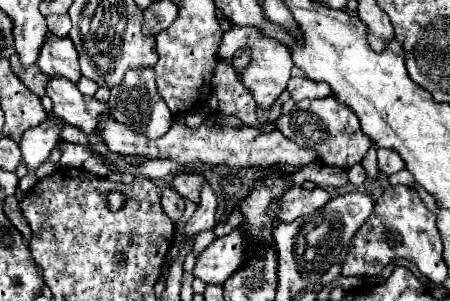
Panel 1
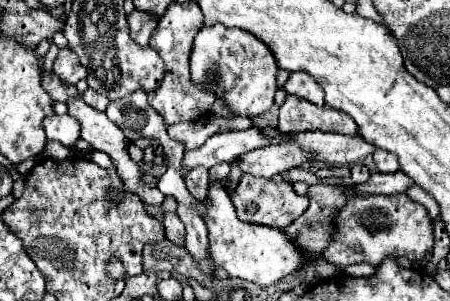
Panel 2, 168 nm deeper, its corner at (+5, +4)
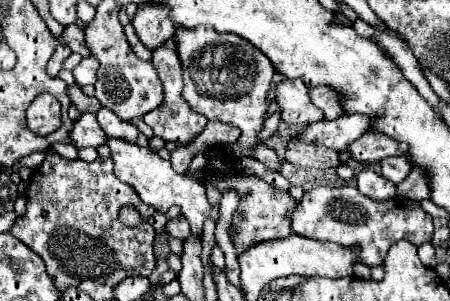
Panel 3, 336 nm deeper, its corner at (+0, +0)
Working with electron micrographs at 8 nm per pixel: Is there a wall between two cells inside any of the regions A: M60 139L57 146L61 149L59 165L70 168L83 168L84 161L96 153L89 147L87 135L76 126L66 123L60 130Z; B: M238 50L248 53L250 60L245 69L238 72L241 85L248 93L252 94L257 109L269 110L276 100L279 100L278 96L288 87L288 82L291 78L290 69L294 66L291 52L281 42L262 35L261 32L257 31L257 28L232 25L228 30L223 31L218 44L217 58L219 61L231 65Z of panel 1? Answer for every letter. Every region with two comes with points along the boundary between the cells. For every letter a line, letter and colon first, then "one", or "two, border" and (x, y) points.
A: two, border (61, 141), (74, 142), (88, 147)
B: one

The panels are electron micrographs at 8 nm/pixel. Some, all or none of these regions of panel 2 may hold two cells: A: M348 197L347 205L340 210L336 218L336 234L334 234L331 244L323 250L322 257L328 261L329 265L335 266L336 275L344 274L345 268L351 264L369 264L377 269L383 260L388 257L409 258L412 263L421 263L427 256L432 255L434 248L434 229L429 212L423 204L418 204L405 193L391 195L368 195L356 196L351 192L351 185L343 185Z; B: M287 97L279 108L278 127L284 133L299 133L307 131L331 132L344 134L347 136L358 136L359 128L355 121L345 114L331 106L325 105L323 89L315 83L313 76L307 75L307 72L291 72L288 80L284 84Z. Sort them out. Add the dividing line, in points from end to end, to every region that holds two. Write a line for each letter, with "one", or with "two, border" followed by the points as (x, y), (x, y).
A: one
B: two, border (287, 93), (302, 97), (317, 105), (324, 105)

